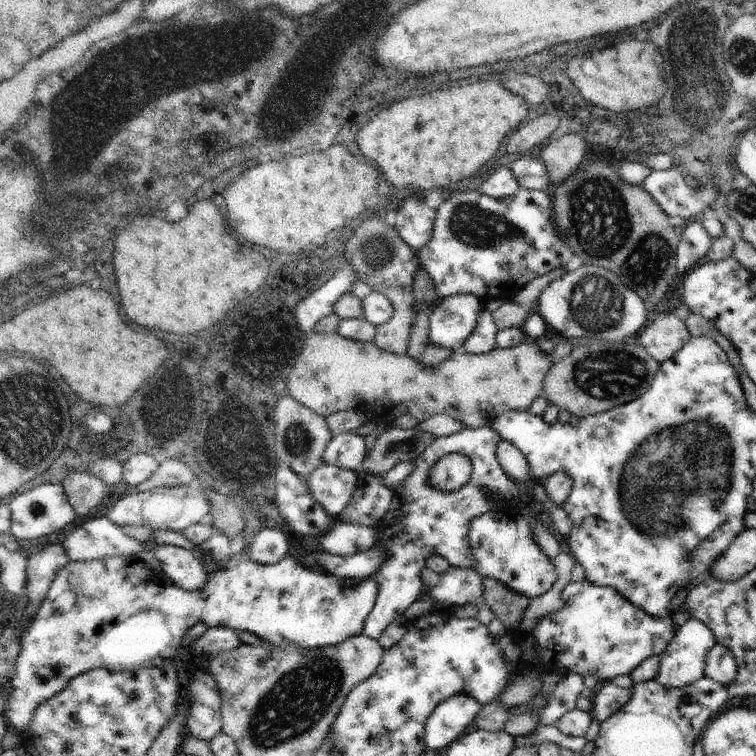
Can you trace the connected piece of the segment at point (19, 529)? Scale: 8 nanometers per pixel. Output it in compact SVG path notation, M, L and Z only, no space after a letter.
M41 484L39 488L33 488L31 492L13 496L7 500L7 506L11 510L11 534L17 540L33 540L33 538L43 538L49 536L67 524L75 520L75 510L69 504L65 490L61 484Z

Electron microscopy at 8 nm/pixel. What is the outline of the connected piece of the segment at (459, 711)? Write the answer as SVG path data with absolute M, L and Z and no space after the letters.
M455 694L435 706L425 722L425 750L437 754L447 750L447 746L457 742L465 732L473 728L471 722L481 708L483 704L479 704L469 694Z

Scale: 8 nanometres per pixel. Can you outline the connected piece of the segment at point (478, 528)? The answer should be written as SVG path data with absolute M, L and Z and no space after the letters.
M493 510L475 518L469 526L469 546L471 546L471 568L483 578L495 578L509 586L511 590L537 598L549 592L557 582L557 570L553 560L549 560L543 550L539 550L535 536L531 532L531 522L519 512Z

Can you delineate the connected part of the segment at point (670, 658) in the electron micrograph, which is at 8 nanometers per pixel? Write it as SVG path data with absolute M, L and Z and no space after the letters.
M687 620L673 636L673 640L665 646L663 654L659 656L659 668L657 668L657 674L655 674L655 682L661 684L663 688L667 690L677 690L677 688L685 688L685 686L691 686L693 682L697 682L699 678L705 676L703 668L705 668L705 658L707 658L707 652L715 646L715 636L713 636L713 630L709 630L703 622L699 620Z

